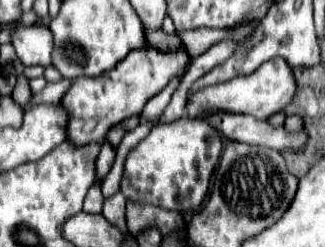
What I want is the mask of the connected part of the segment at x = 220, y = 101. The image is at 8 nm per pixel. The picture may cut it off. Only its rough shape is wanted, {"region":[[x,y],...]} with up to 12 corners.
{"region":[[283,58],[189,96],[189,116],[213,110],[267,120],[295,94]]}

